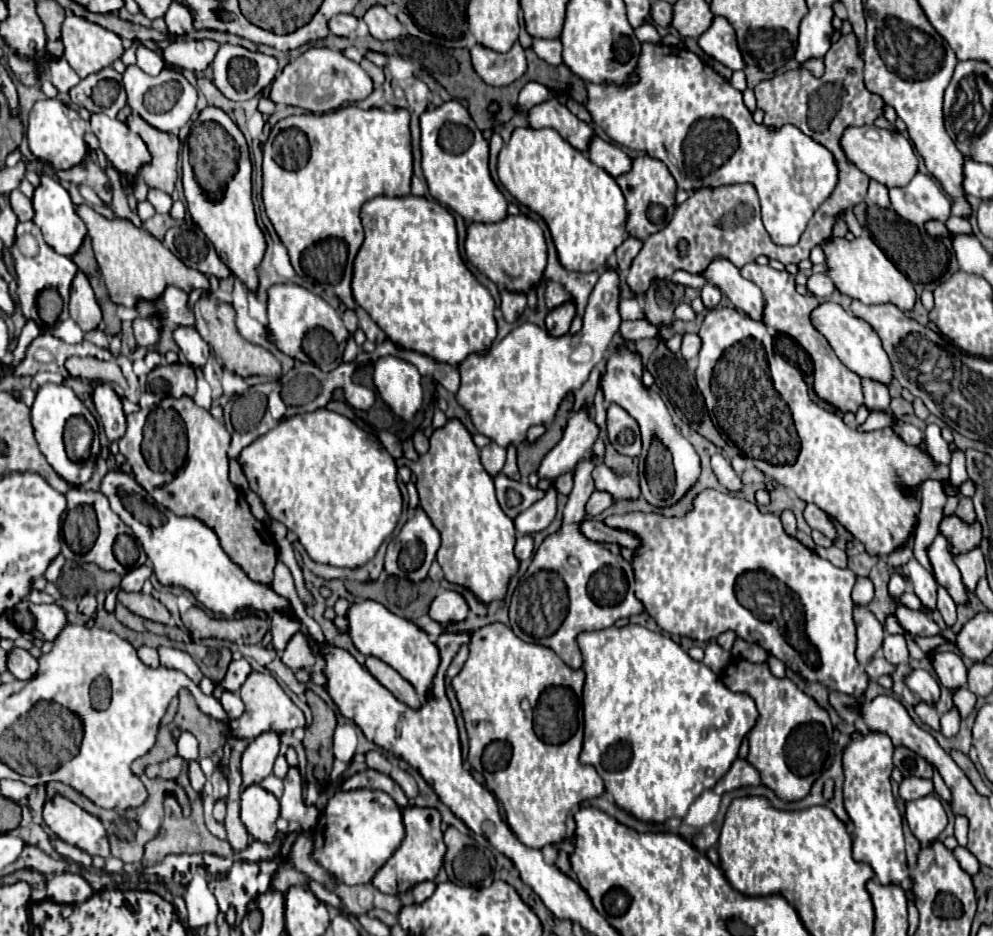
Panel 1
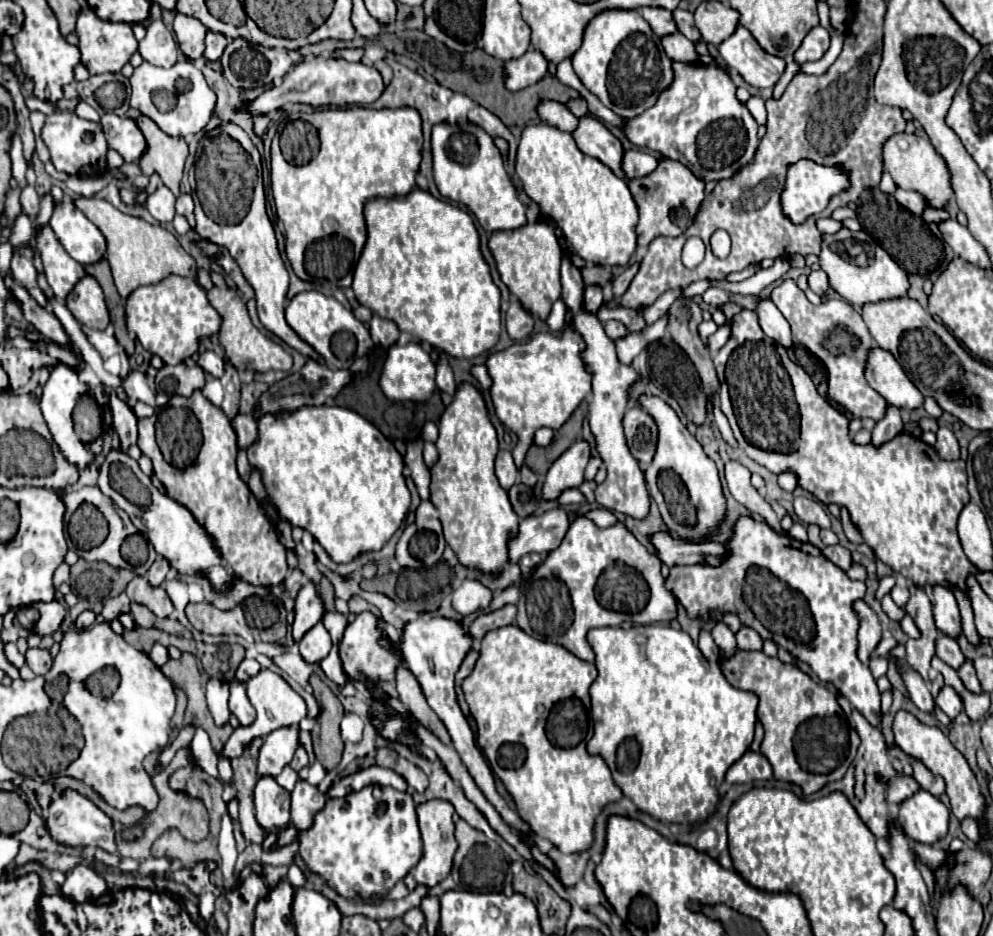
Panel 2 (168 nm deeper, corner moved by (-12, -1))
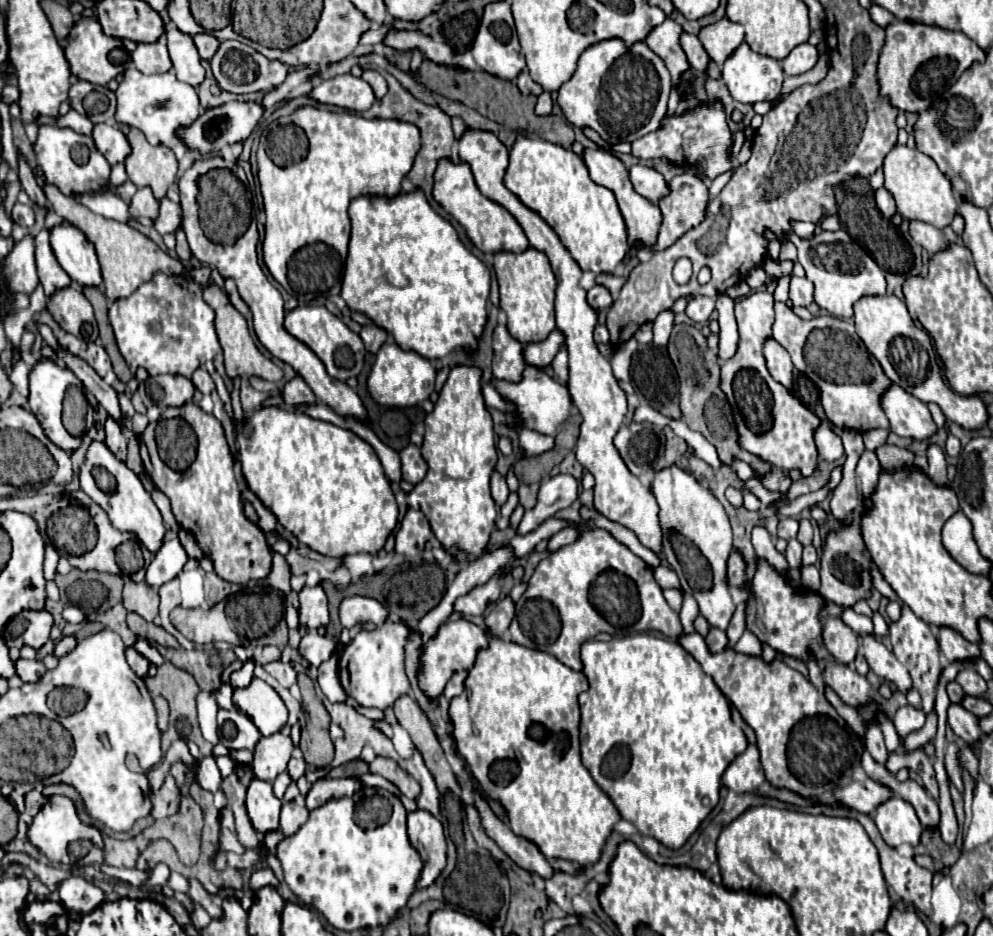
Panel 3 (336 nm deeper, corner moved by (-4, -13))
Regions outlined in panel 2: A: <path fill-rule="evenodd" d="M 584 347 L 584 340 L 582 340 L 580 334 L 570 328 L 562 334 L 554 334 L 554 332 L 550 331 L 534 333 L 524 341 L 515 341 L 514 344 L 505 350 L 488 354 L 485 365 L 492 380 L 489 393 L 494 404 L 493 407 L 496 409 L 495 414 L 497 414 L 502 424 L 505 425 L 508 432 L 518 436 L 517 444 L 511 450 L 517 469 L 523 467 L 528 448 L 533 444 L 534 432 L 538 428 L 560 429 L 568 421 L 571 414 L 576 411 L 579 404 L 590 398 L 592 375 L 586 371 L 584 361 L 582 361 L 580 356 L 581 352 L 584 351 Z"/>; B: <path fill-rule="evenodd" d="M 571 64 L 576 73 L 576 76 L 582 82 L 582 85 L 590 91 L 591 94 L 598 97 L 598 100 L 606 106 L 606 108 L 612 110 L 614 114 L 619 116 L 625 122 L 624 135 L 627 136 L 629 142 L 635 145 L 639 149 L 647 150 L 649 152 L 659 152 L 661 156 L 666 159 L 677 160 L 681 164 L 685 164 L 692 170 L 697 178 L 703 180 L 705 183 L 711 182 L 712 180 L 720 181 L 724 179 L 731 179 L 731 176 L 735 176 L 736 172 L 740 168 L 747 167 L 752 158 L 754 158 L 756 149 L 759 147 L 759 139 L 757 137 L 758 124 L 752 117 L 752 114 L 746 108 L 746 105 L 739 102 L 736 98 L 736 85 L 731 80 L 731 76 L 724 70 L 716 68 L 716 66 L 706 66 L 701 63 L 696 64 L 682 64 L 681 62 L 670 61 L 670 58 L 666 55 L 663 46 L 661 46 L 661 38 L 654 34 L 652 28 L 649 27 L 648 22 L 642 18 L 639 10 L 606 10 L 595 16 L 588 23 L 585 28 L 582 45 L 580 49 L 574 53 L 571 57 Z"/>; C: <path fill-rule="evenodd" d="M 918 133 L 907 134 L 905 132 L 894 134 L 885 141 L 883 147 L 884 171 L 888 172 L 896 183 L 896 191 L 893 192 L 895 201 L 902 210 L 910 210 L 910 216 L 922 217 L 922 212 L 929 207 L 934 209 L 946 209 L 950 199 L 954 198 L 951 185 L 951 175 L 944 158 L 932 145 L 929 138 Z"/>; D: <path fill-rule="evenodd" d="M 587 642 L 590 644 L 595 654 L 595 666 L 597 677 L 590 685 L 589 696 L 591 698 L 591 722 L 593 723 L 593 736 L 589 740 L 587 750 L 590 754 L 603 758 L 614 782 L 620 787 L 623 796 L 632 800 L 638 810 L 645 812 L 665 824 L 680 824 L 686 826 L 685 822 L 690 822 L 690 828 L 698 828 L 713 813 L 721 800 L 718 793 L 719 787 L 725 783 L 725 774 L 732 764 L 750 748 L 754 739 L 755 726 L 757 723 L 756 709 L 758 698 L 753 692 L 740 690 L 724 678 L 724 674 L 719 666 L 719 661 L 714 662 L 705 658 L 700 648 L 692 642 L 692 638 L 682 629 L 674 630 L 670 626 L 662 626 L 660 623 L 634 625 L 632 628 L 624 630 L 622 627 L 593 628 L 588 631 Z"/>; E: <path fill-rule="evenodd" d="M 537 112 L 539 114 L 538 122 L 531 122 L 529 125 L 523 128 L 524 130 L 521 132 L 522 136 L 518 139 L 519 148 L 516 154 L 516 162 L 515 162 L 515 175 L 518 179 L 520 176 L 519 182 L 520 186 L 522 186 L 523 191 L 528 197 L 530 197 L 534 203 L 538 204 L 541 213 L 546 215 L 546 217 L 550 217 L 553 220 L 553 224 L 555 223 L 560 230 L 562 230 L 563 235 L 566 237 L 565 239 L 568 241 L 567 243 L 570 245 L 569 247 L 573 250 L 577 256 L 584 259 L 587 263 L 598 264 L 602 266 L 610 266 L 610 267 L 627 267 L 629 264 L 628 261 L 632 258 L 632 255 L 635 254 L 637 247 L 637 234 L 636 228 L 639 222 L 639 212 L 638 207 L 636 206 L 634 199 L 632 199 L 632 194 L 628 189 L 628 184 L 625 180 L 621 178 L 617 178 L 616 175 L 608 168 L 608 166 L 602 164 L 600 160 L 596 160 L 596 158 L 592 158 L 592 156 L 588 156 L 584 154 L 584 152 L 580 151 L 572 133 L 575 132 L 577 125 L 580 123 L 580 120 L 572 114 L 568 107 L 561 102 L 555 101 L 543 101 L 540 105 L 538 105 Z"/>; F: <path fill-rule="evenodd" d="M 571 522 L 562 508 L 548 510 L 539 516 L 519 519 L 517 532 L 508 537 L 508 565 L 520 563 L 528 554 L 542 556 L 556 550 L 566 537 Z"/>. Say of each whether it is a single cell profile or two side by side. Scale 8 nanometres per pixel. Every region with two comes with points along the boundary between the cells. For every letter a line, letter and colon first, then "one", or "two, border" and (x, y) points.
A: one
B: two, border (673, 62), (673, 80), (659, 94), (655, 103), (638, 115), (629, 119), (623, 119)
C: two, border (896, 187), (917, 191), (928, 206)
D: one
E: two, border (539, 120), (543, 120), (548, 124), (571, 133)
F: one

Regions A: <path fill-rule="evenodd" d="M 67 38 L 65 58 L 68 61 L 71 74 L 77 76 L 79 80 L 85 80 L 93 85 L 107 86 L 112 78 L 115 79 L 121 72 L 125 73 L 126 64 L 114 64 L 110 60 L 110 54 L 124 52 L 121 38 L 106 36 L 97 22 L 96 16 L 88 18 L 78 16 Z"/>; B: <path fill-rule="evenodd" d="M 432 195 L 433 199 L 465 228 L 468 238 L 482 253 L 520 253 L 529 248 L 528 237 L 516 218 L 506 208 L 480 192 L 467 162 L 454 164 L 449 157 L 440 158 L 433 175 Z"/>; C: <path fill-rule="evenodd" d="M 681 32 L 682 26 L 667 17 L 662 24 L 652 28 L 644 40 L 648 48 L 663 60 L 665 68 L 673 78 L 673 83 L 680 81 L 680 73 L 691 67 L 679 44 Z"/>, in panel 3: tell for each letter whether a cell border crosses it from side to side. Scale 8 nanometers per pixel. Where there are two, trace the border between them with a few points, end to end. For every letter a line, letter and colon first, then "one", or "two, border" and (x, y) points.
A: one
B: one
C: one

